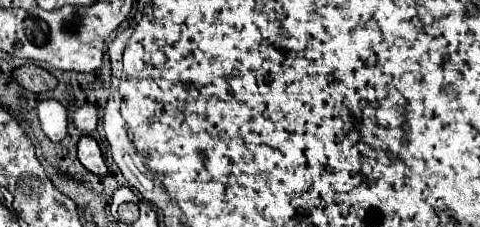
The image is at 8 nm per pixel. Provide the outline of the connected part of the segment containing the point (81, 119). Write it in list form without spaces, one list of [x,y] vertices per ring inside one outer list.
[[[92,104],[80,106],[80,108],[74,112],[72,122],[74,122],[74,126],[76,126],[78,130],[82,130],[84,134],[90,134],[90,132],[98,126],[98,110],[96,110],[96,106],[92,106]]]

